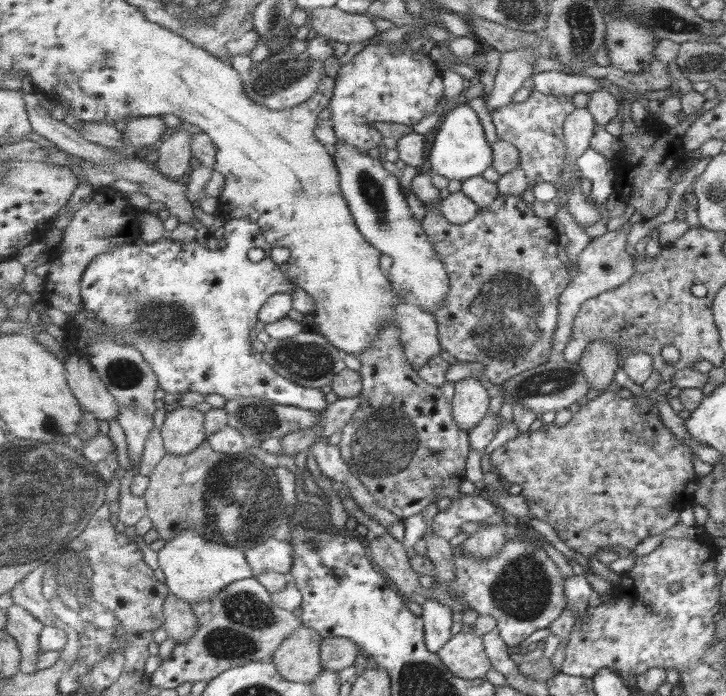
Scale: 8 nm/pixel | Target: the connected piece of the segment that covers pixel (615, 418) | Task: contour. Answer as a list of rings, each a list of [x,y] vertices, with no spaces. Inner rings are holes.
[[[612,390],[605,391],[595,399],[589,400],[586,405],[582,405],[581,409],[573,413],[572,419],[564,426],[544,423],[537,431],[528,431],[510,439],[491,454],[492,465],[498,468],[499,475],[506,483],[522,485],[523,496],[529,500],[531,515],[548,523],[558,533],[558,538],[572,551],[584,555],[586,559],[596,558],[596,553],[600,549],[614,553],[616,547],[622,547],[633,552],[644,538],[660,535],[678,524],[680,522],[678,516],[685,507],[694,505],[693,496],[699,489],[700,478],[694,471],[691,448],[680,443],[670,429],[664,425],[654,403],[653,399],[646,397],[622,398]]]

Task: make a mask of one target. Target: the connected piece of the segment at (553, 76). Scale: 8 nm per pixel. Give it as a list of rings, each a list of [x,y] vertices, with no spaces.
[[[556,70],[535,74],[533,78],[535,81],[534,90],[542,91],[544,94],[553,94],[554,96],[572,96],[576,92],[585,92],[589,95],[603,89],[596,78],[557,72]]]

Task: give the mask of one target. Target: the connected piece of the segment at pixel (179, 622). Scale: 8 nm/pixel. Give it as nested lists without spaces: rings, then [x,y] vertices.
[[[170,590],[165,604],[167,624],[165,629],[168,636],[176,640],[177,645],[183,645],[184,641],[200,634],[200,621],[194,613],[193,605],[180,598]]]

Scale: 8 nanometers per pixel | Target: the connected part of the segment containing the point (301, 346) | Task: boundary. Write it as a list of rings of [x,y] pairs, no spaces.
[[[302,332],[294,338],[278,340],[272,338],[266,344],[266,350],[263,352],[264,358],[271,364],[282,376],[287,376],[300,386],[308,388],[324,388],[330,386],[337,374],[346,370],[346,356],[348,352],[334,345],[326,335],[320,332]]]

